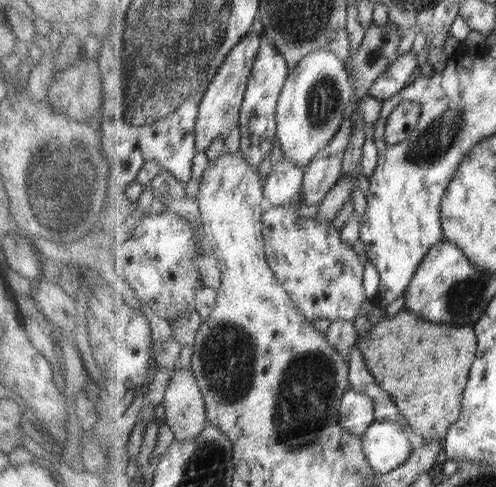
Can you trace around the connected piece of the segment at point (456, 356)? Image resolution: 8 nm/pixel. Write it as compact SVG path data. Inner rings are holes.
M401 309L393 317L385 317L380 320L369 332L361 334L358 340L357 346L362 350L363 357L365 358L365 364L368 370L375 376L377 385L381 386L381 389L389 392L393 396L393 401L397 403L400 413L405 416L407 423L411 426L411 430L417 435L421 435L427 441L439 441L444 440L449 433L449 430L460 420L463 410L463 400L465 388L468 387L469 370L472 370L473 362L477 358L478 338L476 335L476 329L474 325L457 326L451 324L443 324L442 322L427 322L415 316L410 310Z

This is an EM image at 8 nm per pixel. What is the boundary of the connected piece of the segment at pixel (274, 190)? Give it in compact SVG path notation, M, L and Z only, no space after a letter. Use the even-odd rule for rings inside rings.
M284 153L272 166L272 171L264 184L264 198L267 206L291 204L302 194L305 171L285 159Z

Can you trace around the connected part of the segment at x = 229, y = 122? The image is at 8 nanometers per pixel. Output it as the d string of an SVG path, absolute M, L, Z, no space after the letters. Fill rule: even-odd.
M250 32L241 40L220 66L220 70L213 77L204 99L201 101L198 119L196 122L196 150L207 150L215 138L222 136L226 140L240 124L241 107L246 95L249 79L252 76L254 62L260 51L262 34Z

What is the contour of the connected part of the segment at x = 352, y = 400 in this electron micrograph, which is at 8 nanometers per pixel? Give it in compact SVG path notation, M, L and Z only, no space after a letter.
M350 388L341 399L339 424L347 432L355 435L367 433L367 430L376 422L375 402L365 394Z

